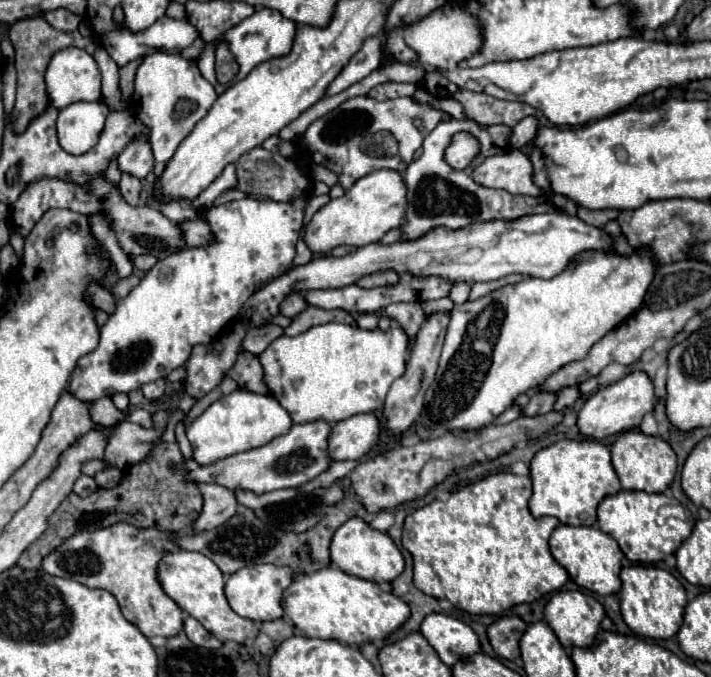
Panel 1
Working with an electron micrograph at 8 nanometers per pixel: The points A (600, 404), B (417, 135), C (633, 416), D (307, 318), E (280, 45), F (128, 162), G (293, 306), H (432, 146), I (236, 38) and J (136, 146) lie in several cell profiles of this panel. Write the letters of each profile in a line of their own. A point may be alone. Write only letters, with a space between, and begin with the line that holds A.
A C
B
D
E I
F J
G
H

